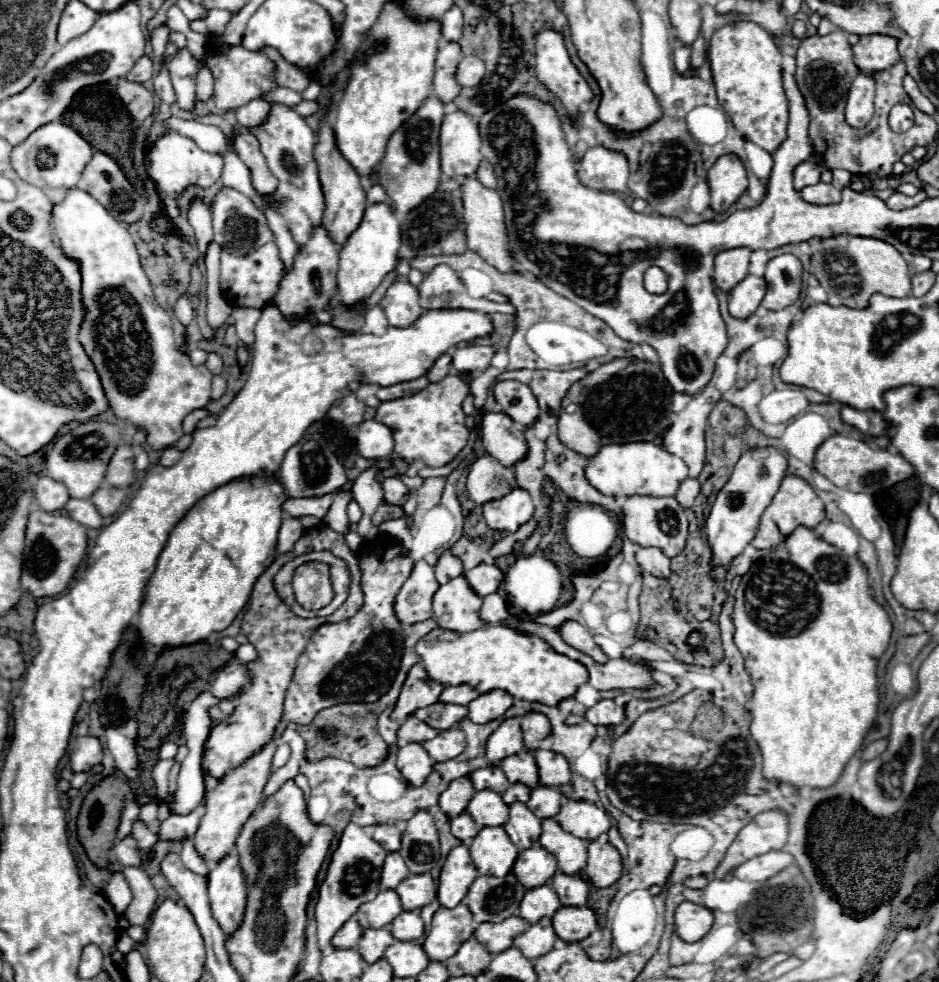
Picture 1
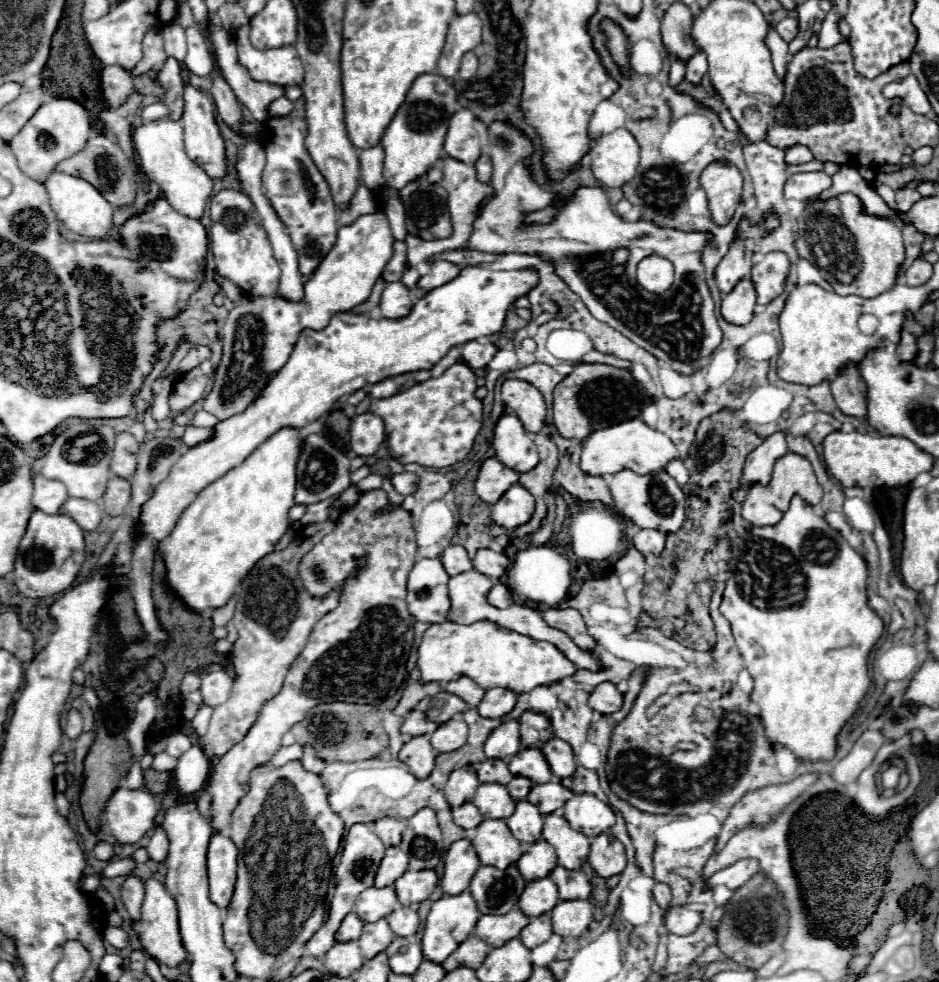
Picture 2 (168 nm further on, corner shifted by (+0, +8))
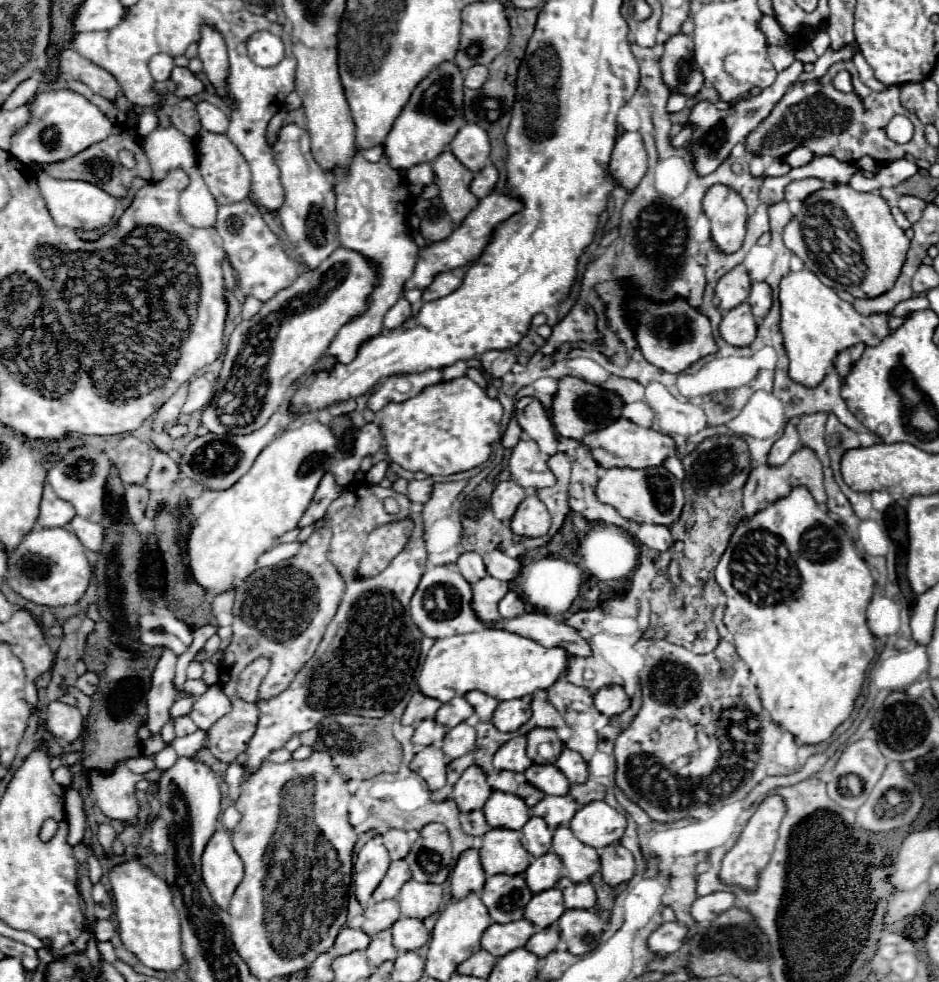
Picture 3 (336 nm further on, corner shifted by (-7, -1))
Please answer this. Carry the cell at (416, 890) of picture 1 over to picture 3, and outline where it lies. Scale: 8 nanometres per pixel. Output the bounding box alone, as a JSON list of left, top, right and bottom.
[397,880,443,918]

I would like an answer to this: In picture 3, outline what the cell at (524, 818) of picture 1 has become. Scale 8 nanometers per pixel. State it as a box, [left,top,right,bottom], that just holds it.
[523,818,553,856]

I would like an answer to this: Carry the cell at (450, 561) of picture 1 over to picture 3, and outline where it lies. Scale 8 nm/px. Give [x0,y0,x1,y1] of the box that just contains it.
[457,552,487,584]

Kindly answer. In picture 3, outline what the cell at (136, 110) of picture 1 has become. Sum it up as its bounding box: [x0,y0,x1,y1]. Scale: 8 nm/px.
[59,48,119,100]

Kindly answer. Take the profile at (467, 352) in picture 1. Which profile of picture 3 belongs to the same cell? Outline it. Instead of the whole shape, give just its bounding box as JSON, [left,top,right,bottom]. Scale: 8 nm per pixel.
[481,350,517,378]

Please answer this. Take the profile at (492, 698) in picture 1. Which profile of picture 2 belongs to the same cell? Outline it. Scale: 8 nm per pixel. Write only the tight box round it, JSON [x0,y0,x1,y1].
[476,687,516,717]

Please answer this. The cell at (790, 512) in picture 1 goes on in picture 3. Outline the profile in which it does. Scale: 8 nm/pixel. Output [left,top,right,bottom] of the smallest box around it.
[743,446,827,516]

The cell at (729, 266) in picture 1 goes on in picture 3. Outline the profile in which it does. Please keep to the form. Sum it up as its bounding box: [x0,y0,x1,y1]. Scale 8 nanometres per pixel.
[715,266,751,312]

